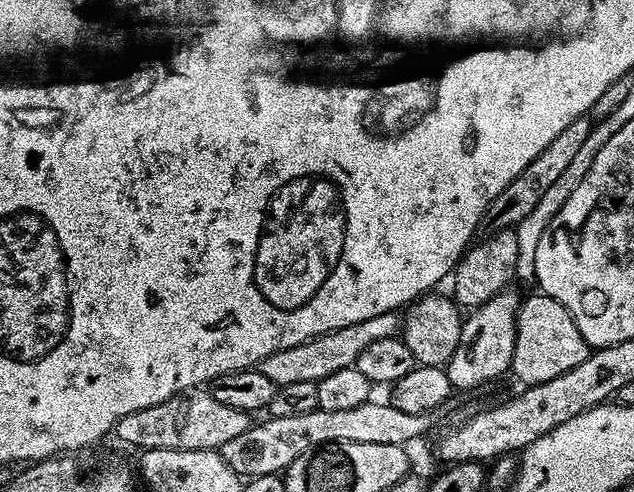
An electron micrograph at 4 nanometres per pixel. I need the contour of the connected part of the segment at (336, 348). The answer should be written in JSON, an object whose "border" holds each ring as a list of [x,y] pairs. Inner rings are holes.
{"border":[[[377,314],[377,318],[365,318],[365,322],[353,322],[353,326],[341,326],[341,330],[333,330],[329,334],[321,334],[317,338],[309,338],[309,342],[301,342],[301,346],[289,346],[289,350],[277,350],[277,354],[269,354],[269,358],[261,358],[257,365],[259,372],[269,378],[276,388],[289,386],[289,382],[313,382],[318,384],[321,378],[329,378],[336,370],[343,370],[354,365],[355,359],[372,342],[378,342],[389,334],[387,328],[388,314]]]}

